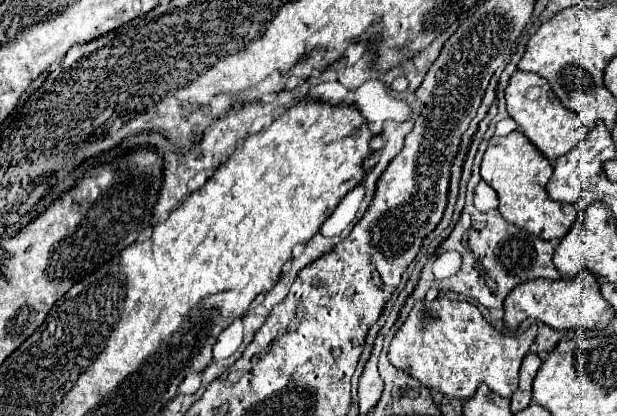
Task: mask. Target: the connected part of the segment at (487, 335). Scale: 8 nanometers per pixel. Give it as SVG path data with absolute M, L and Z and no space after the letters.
M436 298L432 302L422 300L414 304L408 320L402 324L402 328L396 332L396 336L390 342L388 358L396 368L408 372L412 378L422 382L426 388L438 390L440 394L450 396L450 398L470 400L476 394L480 384L488 384L494 394L502 398L510 398L510 394L516 392L518 388L518 370L534 338L536 338L536 324L532 324L530 328L526 328L524 332L516 336L506 336L498 332L496 328L492 328L474 304L456 302L448 298Z

